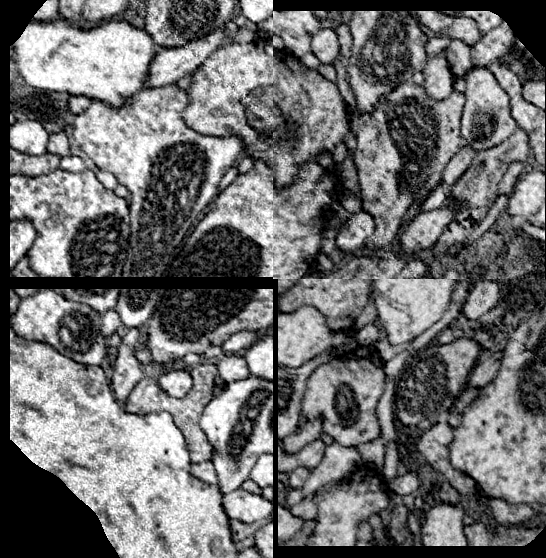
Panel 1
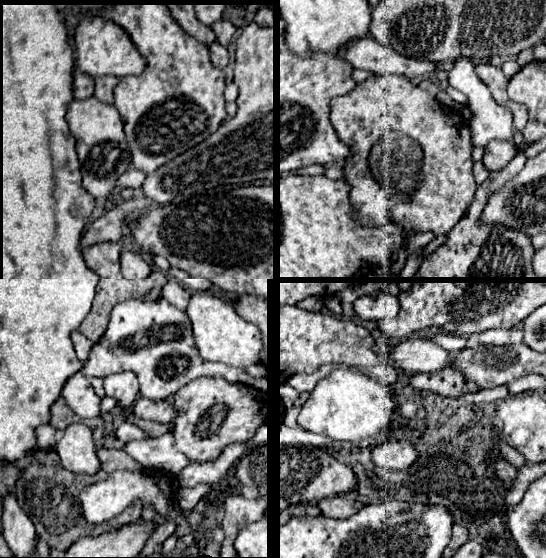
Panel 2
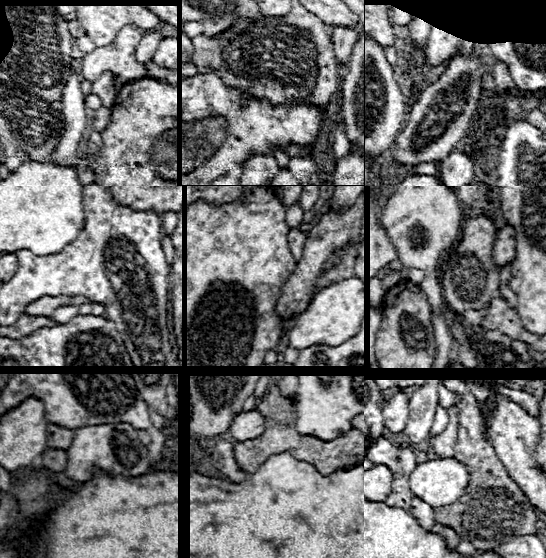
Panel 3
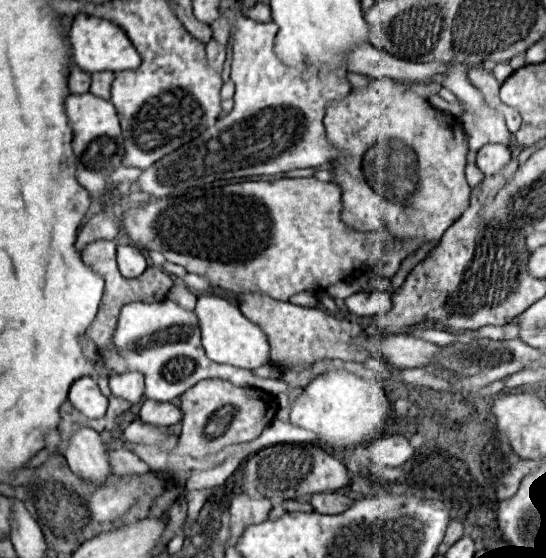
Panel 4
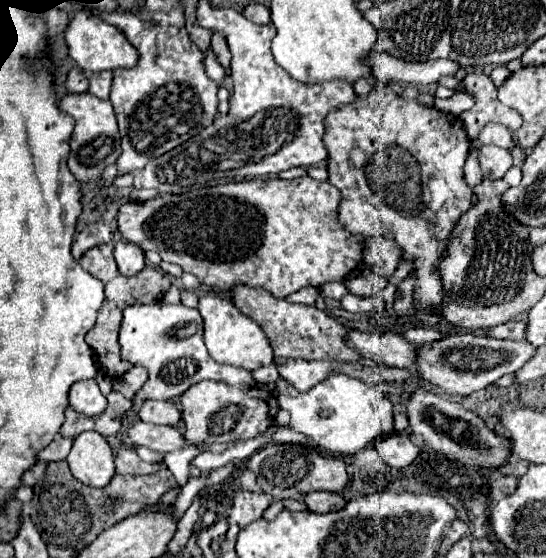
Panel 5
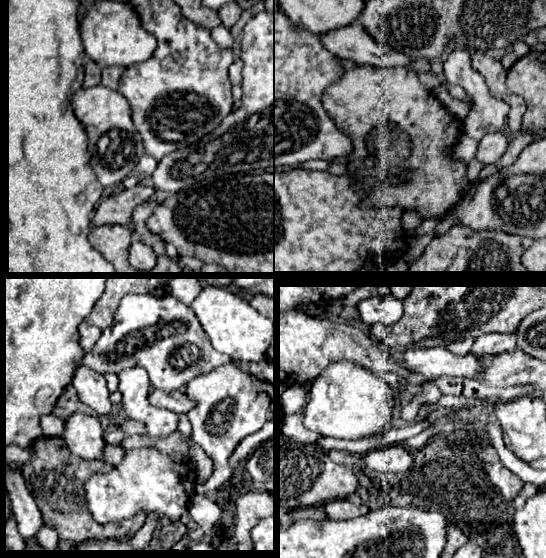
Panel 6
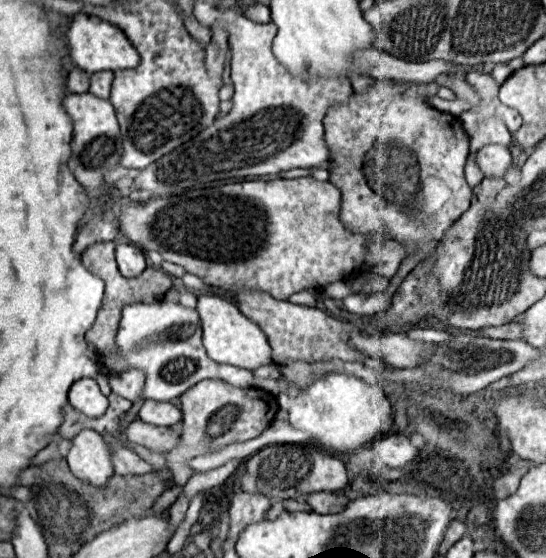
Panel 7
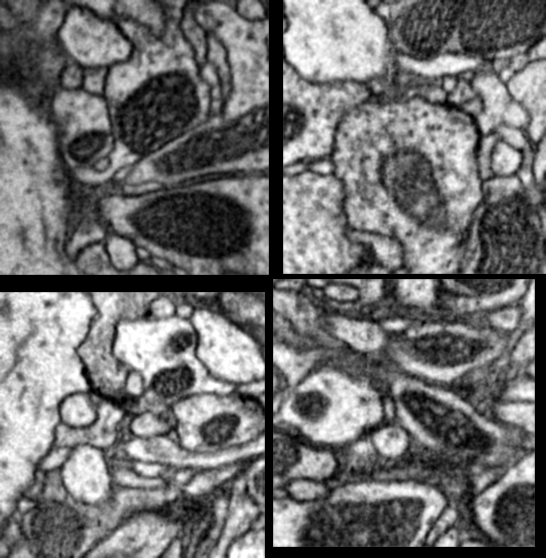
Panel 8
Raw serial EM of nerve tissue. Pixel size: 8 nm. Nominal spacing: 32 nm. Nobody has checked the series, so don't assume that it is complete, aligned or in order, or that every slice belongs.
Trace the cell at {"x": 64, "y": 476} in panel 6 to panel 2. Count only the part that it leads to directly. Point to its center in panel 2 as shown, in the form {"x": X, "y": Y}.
{"x": 50, "y": 495}

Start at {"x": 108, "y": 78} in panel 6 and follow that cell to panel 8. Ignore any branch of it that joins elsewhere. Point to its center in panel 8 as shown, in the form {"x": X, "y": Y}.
{"x": 94, "y": 79}

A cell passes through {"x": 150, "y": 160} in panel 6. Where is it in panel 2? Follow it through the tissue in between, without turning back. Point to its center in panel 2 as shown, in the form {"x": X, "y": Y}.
{"x": 131, "y": 180}

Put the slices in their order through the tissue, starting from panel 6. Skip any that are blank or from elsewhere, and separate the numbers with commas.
6, 1, 2, 4, 7, 5, 3, 8

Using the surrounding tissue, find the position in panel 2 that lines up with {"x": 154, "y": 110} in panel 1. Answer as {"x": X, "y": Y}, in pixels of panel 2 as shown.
{"x": 317, "y": 69}

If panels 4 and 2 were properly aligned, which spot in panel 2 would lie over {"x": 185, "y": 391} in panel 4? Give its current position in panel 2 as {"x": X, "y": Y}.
{"x": 179, "y": 389}

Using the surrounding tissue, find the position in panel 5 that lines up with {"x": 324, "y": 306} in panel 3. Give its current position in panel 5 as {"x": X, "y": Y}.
{"x": 243, "y": 328}

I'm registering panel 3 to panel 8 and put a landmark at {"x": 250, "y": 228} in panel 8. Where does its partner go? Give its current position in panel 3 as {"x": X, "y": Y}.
{"x": 229, "y": 286}

